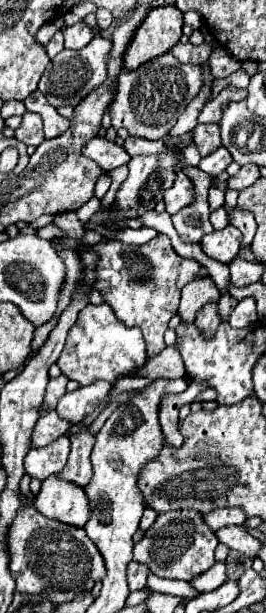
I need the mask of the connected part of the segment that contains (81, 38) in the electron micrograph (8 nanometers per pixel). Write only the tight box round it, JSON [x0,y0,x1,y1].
[63,21,95,49]

